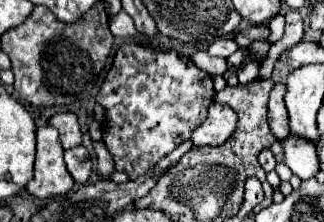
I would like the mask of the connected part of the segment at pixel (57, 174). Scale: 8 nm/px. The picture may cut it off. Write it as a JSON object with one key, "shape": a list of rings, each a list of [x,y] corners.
{"shape":[[[39,127],[35,177],[33,181],[29,181],[27,191],[37,199],[53,199],[69,193],[73,185],[75,181],[73,177],[69,177],[67,165],[63,161],[63,149],[59,143],[57,129]]]}

